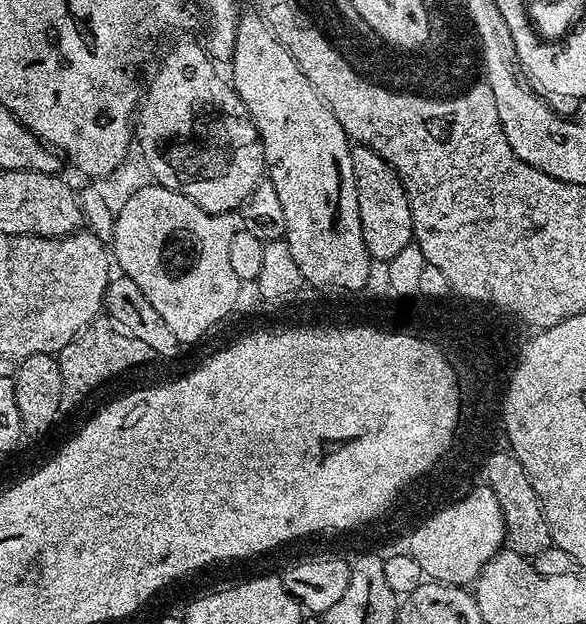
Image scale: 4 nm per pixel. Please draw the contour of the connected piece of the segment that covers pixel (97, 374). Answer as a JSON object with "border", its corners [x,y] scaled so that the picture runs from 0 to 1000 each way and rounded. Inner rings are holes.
{"border":[[[172,510],[159,513],[126,545],[114,548],[114,554],[108,554],[104,563],[96,566],[109,639],[131,641],[137,635],[148,633],[157,622],[169,620],[177,609],[186,609],[218,590],[234,590],[254,575],[263,575],[263,571],[251,548],[237,548],[237,542],[206,530],[191,516],[181,516]]]}

